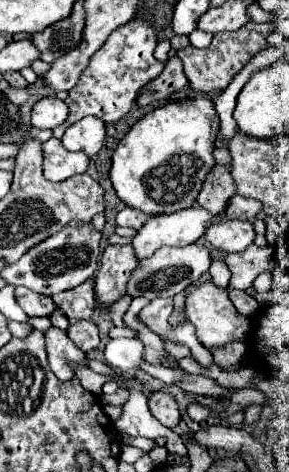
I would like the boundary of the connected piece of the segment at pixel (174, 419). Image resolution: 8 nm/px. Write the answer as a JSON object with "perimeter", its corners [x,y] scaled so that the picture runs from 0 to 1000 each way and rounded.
{"perimeter":[[[536,828],[516,841],[516,871],[571,905],[606,905],[626,892],[626,875],[619,875],[606,841],[564,828]]]}

